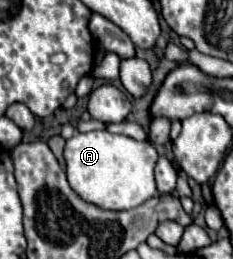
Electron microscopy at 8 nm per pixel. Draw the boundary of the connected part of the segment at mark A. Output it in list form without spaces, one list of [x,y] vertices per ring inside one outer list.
[[[77,131],[71,139],[67,139],[63,157],[71,189],[83,201],[93,203],[101,209],[133,209],[157,193],[153,169],[159,159],[159,153],[149,141],[135,141],[127,135],[113,135],[109,131]]]

